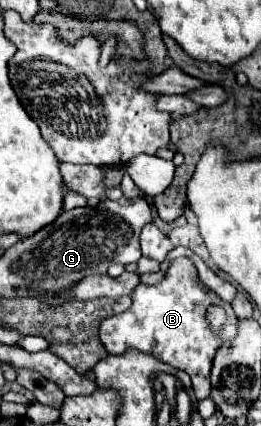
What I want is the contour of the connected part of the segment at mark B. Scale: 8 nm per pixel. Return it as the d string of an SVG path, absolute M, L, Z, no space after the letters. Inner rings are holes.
M188 258L174 260L160 284L138 284L132 292L132 306L120 314L114 314L112 318L106 318L100 326L100 342L108 354L122 354L126 346L154 354L158 360L190 374L198 400L210 396L210 370L216 350L222 346L222 342L232 340L234 336L236 314L230 302L220 300L212 290L202 290L196 268ZM208 306L222 306L226 310L228 320L220 332L212 332L206 324Z

